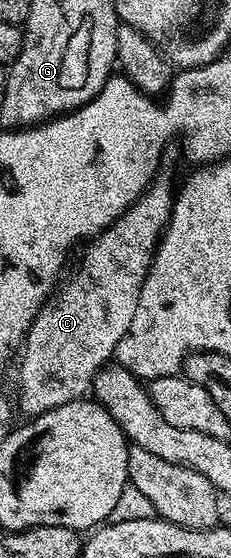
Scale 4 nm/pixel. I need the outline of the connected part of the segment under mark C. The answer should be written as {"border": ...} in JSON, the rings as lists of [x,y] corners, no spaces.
{"border":[[[163,175],[157,176],[144,194],[109,229],[104,229],[83,246],[84,254],[80,257],[76,274],[68,282],[65,280],[55,296],[40,308],[40,314],[34,319],[22,342],[24,354],[20,357],[18,409],[25,413],[25,418],[31,419],[54,407],[81,400],[91,390],[96,372],[113,360],[112,352],[119,347],[120,341],[122,345],[134,328],[142,283],[152,265],[160,236],[172,215],[173,200],[174,185],[172,189],[171,183]]]}

